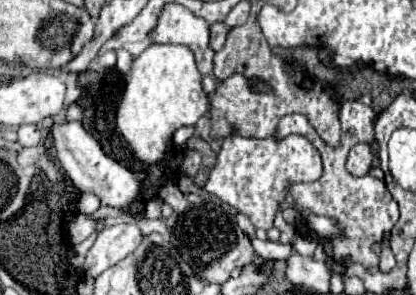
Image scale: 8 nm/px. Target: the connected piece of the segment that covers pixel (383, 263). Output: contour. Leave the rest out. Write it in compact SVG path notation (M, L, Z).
M385 233L383 241L381 241L381 253L379 253L379 269L381 271L391 271L395 267L395 255L389 247L389 235L391 233Z

